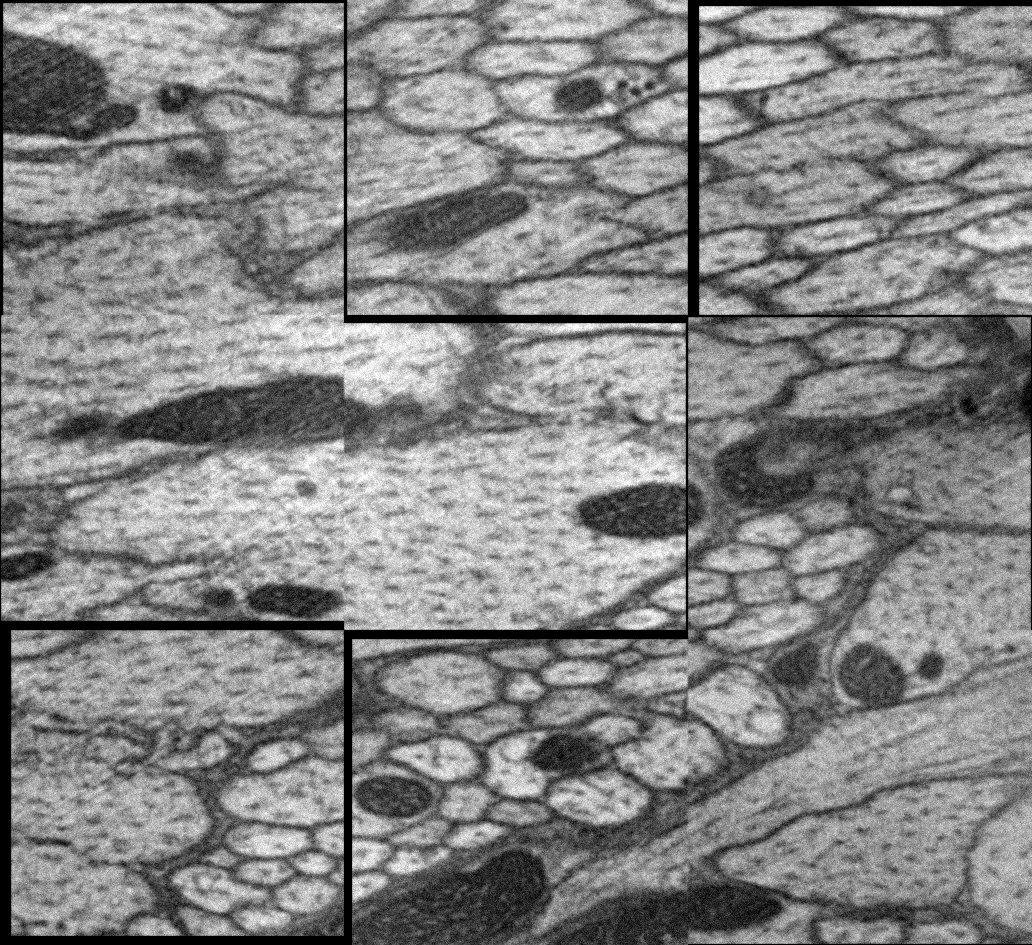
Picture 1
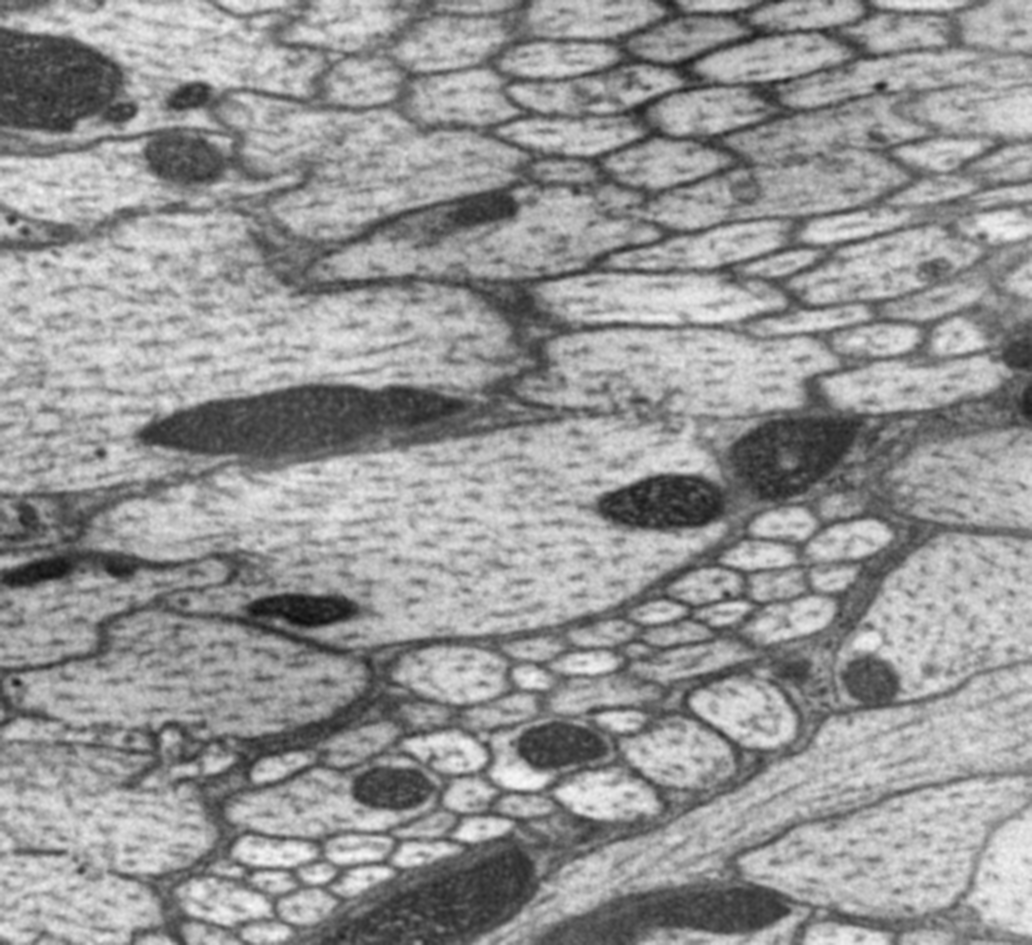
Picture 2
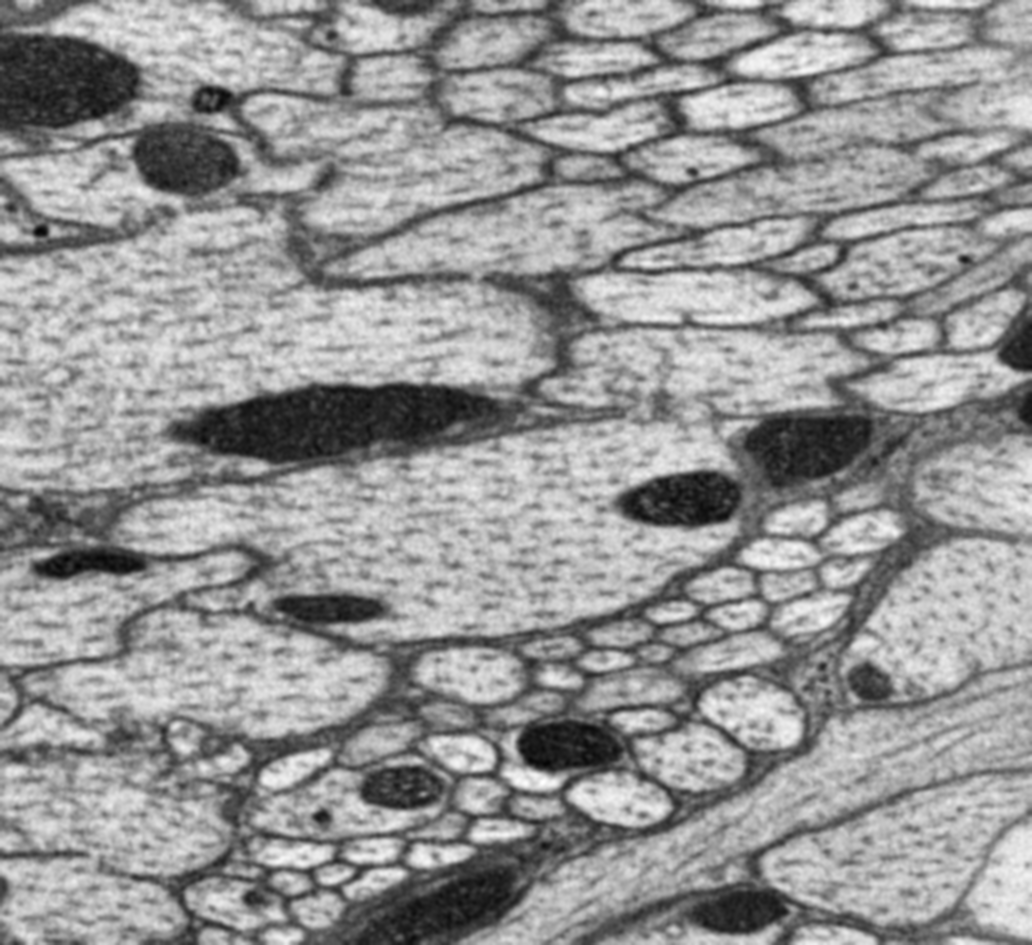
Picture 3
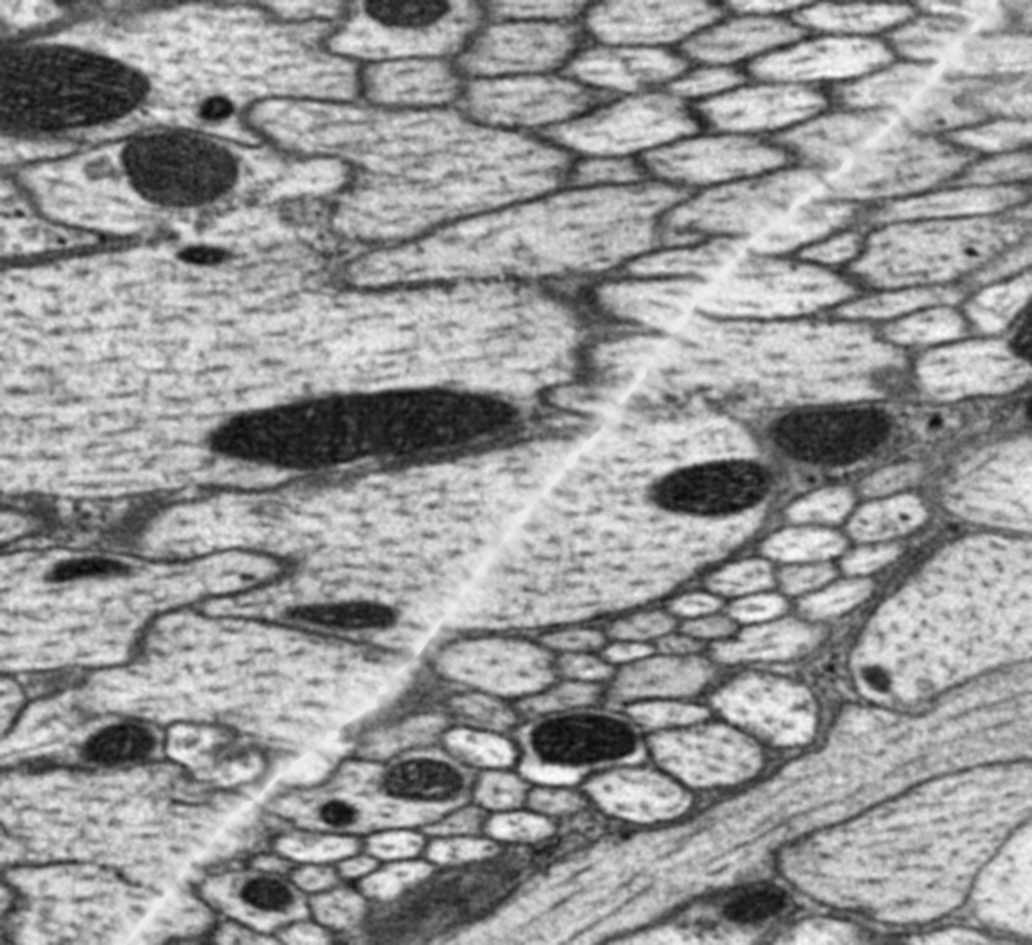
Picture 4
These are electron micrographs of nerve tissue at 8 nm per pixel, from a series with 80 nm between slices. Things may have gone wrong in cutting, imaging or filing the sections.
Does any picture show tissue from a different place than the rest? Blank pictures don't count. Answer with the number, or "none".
none

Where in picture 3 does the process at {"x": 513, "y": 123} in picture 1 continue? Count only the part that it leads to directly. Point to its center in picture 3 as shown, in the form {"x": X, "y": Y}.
{"x": 595, "y": 133}

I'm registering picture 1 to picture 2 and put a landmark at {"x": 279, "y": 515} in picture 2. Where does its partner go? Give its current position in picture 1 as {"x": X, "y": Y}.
{"x": 279, "y": 505}

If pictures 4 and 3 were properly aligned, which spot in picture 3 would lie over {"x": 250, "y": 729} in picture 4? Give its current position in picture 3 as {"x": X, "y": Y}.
{"x": 256, "y": 722}

